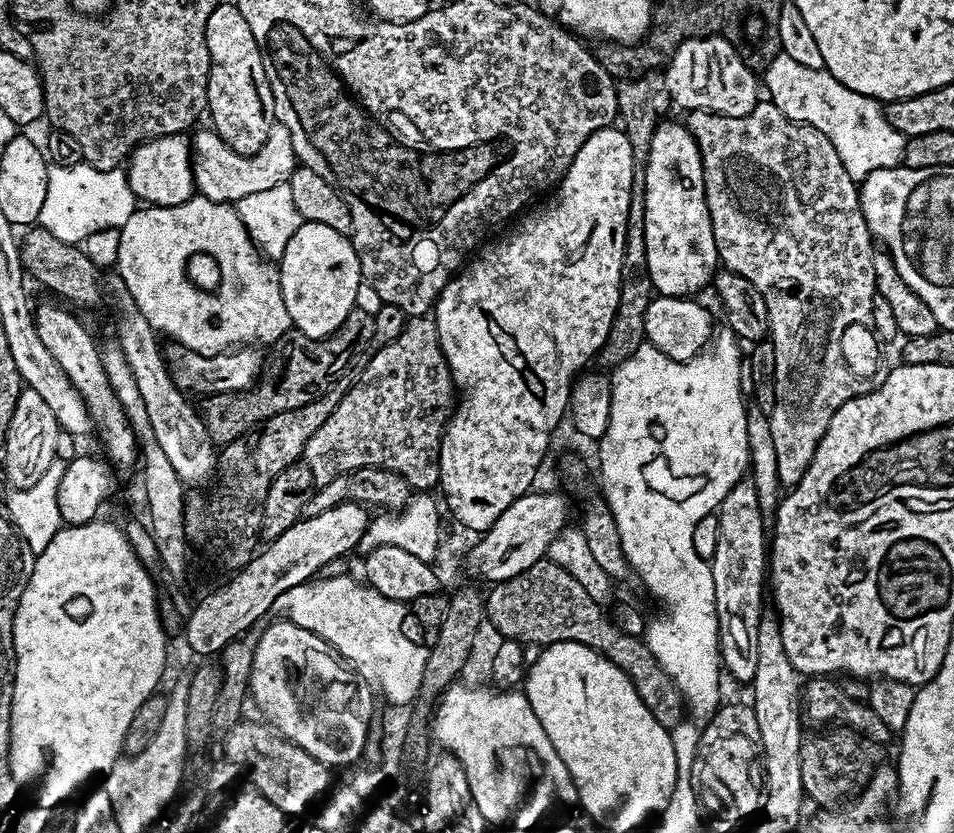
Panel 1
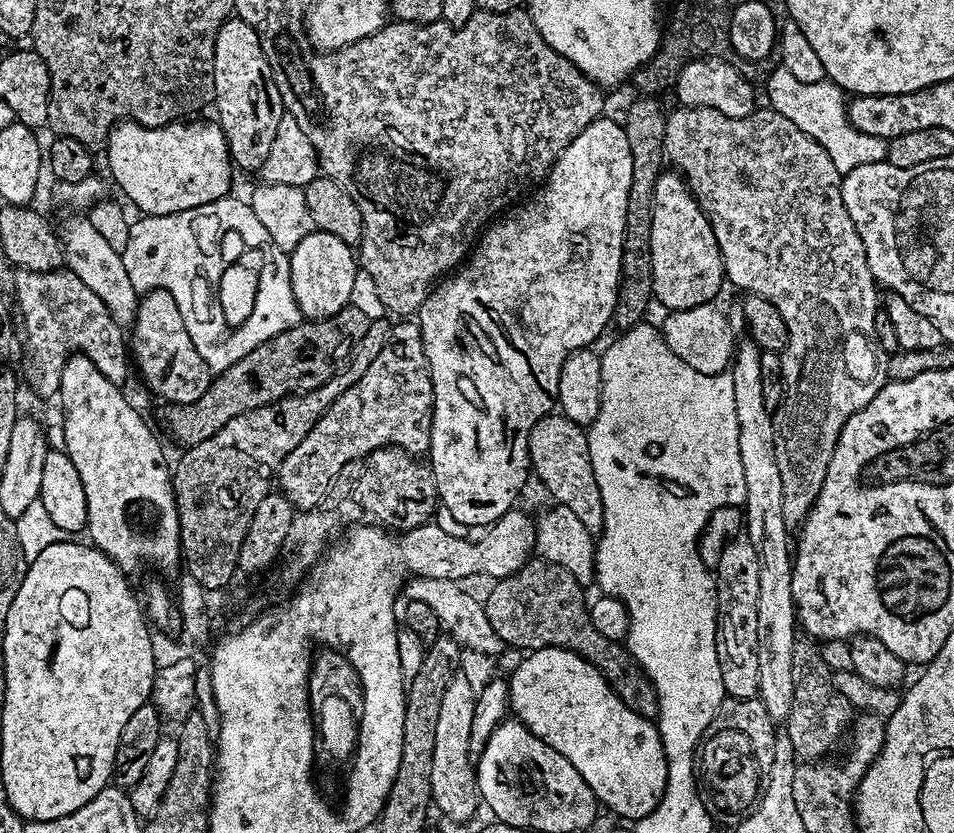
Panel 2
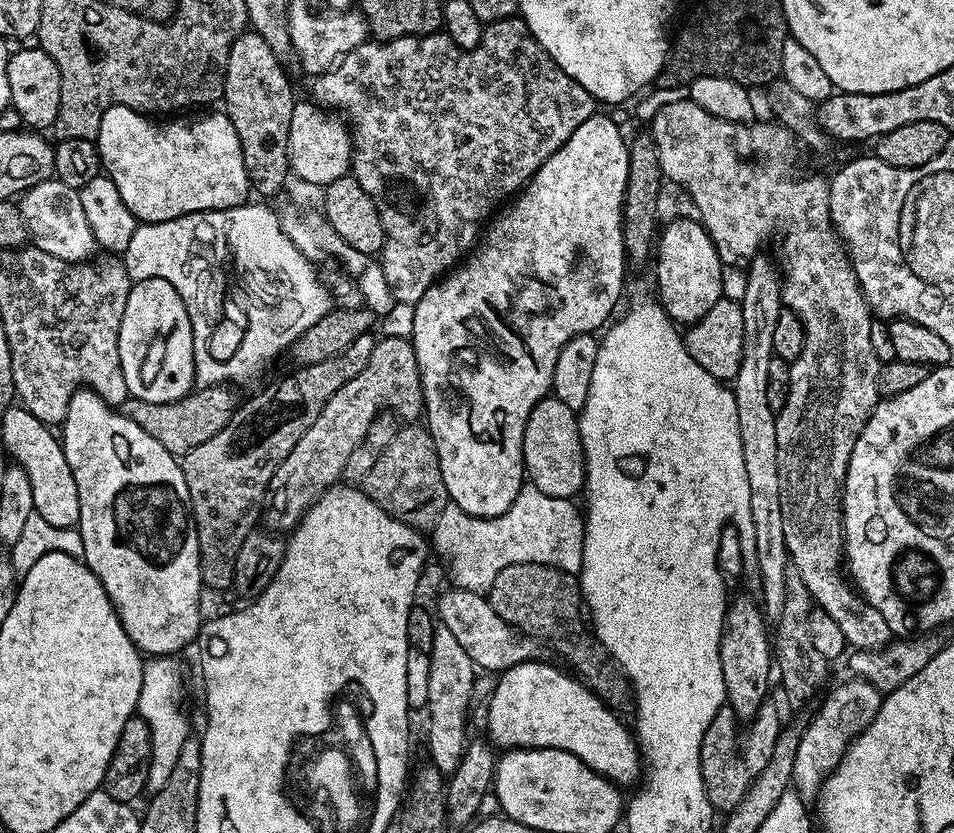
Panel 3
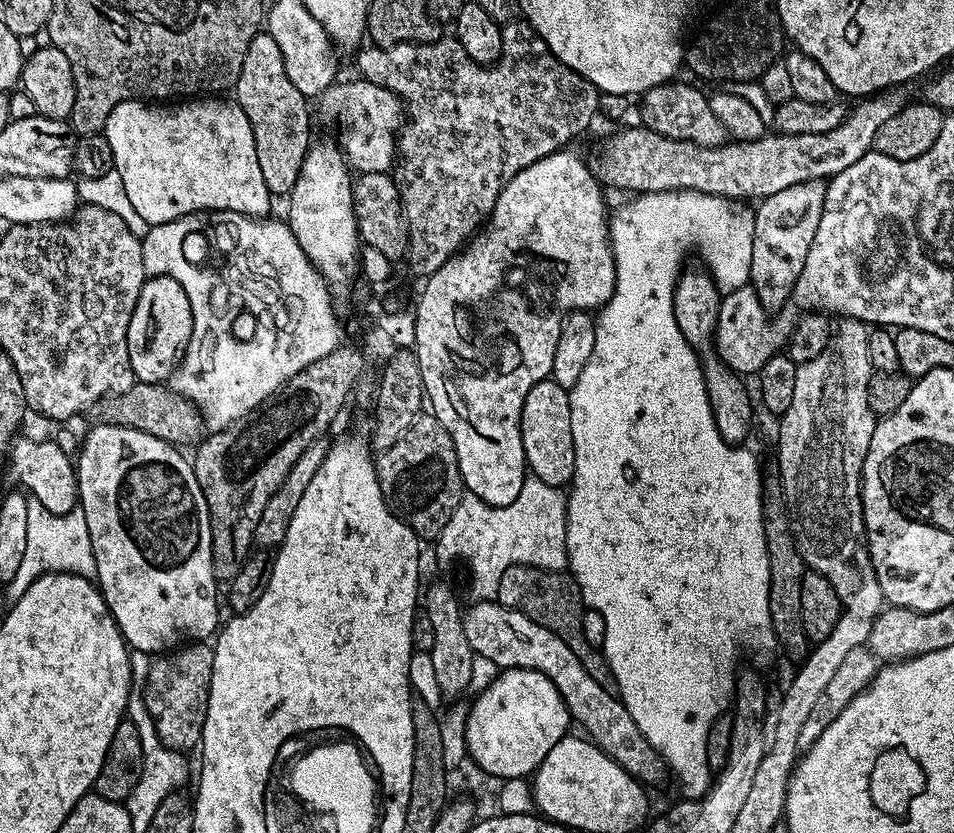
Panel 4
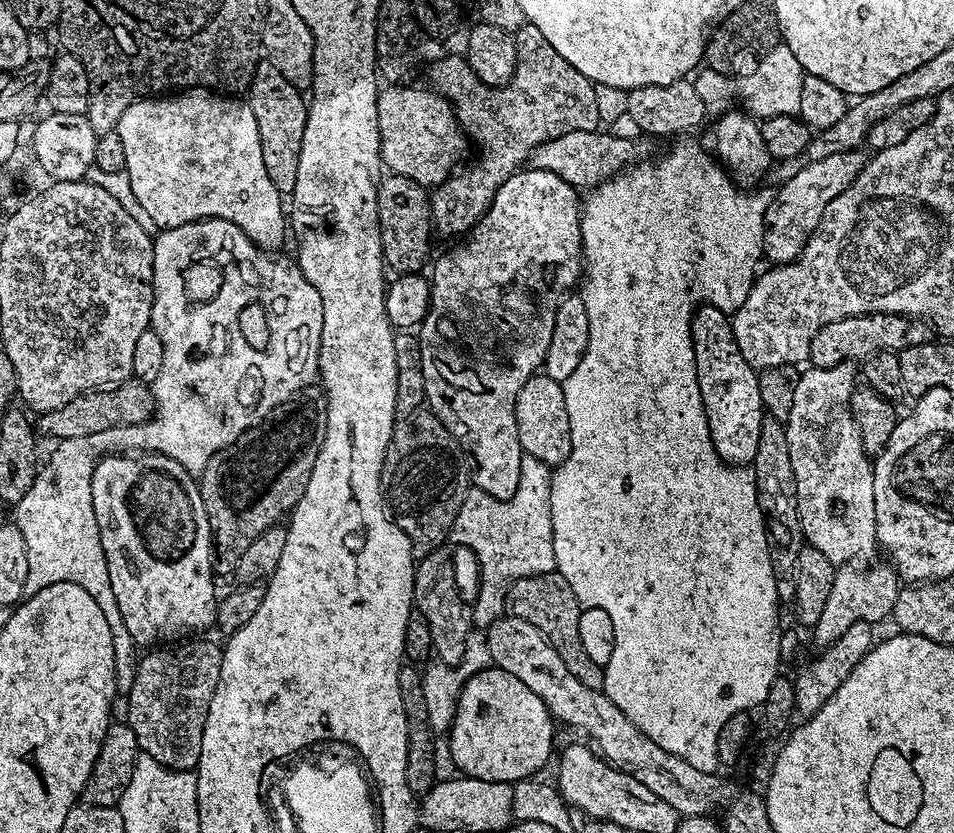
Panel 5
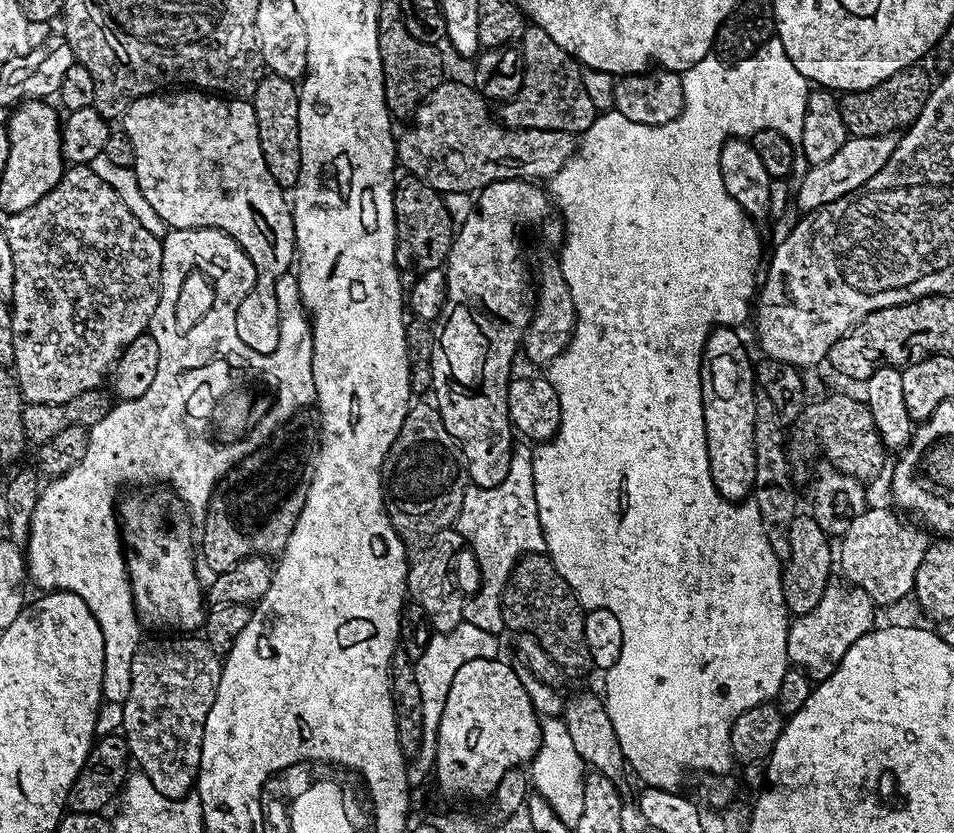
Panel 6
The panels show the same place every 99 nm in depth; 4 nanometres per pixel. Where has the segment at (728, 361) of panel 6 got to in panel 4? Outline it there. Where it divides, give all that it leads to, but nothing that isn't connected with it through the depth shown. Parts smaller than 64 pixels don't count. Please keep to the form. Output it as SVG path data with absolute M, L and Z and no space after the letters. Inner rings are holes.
M707 270L700 272L681 271L680 279L676 281L674 290L674 322L678 330L682 330L682 338L702 361L704 381L706 382L706 394L710 398L710 406L714 414L714 422L718 426L718 432L722 434L724 441L733 446L745 443L748 431L752 428L752 400L744 389L744 384L737 373L731 372L718 358L714 347L716 339L716 327L718 326L718 310L722 293Z

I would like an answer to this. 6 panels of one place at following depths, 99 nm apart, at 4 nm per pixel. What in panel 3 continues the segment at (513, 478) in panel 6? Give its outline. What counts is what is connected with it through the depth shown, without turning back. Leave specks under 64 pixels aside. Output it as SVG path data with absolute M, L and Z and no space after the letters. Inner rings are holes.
M525 483L520 489L518 498L501 514L501 516L471 516L456 504L449 502L442 510L435 528L430 536L436 543L436 552L448 563L448 576L455 587L467 592L486 594L498 574L498 570L506 570L506 566L518 562L534 562L554 566L563 572L579 573L582 566L582 546L584 545L584 516L574 506L575 503L566 497L554 498L542 494L532 483Z

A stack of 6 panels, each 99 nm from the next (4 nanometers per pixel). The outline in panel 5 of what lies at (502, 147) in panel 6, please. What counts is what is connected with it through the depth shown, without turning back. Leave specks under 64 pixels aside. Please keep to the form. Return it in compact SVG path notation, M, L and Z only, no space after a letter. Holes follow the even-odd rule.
M384 86L377 91L380 158L391 175L405 176L431 190L452 175L470 141L456 121L456 111L439 92L426 86L404 87L408 86ZM570 130L570 134L562 134L558 138L550 138L550 142L542 142L542 146L532 151L530 164L538 170L558 174L558 178L577 190L591 190L605 180L621 175L633 164L643 161L647 152L647 146L636 136L618 136L608 130Z

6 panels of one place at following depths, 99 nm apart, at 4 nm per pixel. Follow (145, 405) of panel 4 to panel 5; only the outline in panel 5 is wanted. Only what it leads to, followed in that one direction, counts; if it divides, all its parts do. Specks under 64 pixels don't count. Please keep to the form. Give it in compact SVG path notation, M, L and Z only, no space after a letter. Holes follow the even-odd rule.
M125 380L122 384L113 384L103 388L93 388L90 392L70 398L66 406L58 410L41 412L35 417L34 427L41 437L49 436L52 442L82 438L90 434L102 434L102 430L121 428L130 424L142 424L154 414L152 389L143 380Z

